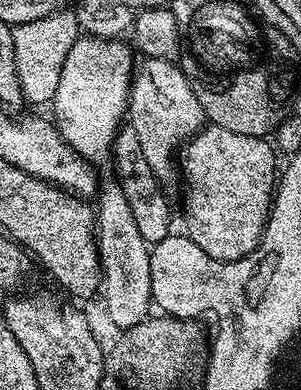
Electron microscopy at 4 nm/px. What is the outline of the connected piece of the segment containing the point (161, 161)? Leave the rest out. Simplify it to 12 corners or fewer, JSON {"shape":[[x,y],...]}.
{"shape":[[148,59],[131,81],[129,127],[161,185],[204,127],[189,76]]}

